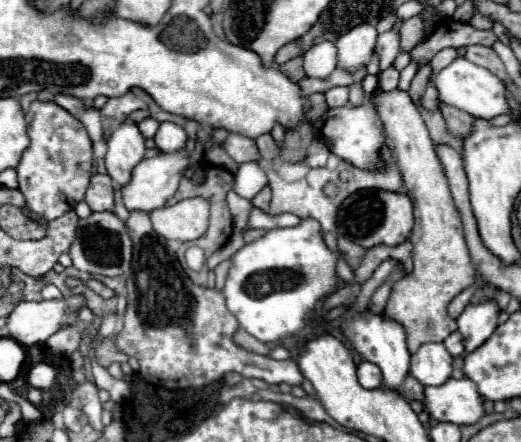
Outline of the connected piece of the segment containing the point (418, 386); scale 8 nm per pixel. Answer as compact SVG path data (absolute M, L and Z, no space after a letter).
M411 374L403 380L399 392L401 392L407 400L419 400L419 402L423 402L423 384L421 384L419 380L413 380Z

